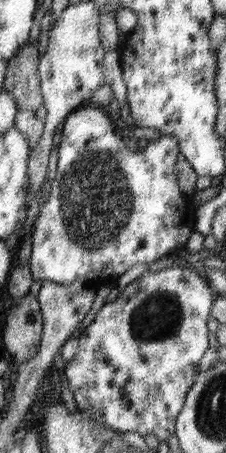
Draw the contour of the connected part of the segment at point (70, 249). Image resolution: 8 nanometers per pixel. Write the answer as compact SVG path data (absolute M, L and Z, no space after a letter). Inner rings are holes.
M77 108L74 110L61 128L62 138L60 141L58 160L56 168L56 176L52 185L50 186L50 194L48 194L47 200L43 202L43 206L40 207L39 216L33 223L33 229L30 231L32 238L32 252L30 257L29 267L31 274L36 281L51 280L55 283L63 283L68 285L76 280L85 280L94 289L98 289L100 284L112 280L113 274L116 274L116 278L120 277L126 270L130 270L132 266L140 264L140 262L154 262L166 256L168 252L176 252L176 250L182 250L184 244L186 244L186 238L190 238L190 234L194 232L194 212L190 210L190 202L188 198L182 194L180 188L175 164L177 161L178 150L176 150L176 144L174 140L170 138L161 138L160 140L154 140L154 144L162 144L162 146L156 146L154 148L154 158L156 160L146 160L144 158L143 150L132 152L124 146L124 140L122 136L118 136L112 120L108 118L108 114L104 110L98 110L98 108Z

